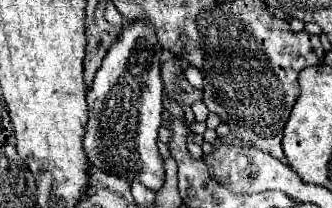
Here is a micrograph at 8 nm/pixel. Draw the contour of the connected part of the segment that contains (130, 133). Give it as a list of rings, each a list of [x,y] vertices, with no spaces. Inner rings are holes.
[[[146,20],[130,22],[110,46],[110,52],[86,94],[90,118],[84,136],[84,150],[90,156],[90,162],[130,184],[142,182],[152,190],[158,190],[164,184],[164,166],[156,146],[164,100],[160,56],[162,46],[158,44],[154,26]]]

